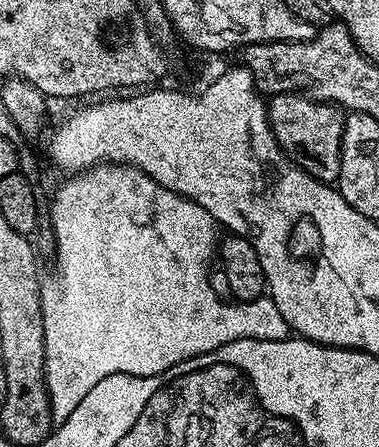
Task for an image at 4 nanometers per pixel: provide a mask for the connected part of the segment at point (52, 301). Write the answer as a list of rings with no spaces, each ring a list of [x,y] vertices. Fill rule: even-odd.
[[[106,163],[90,167],[80,173],[74,174],[57,192],[53,195],[53,204],[49,207],[49,223],[53,226],[53,239],[57,242],[57,291],[61,295],[42,294],[41,297],[41,316],[43,317],[43,337],[45,338],[45,384],[49,390],[49,404],[51,405],[51,413],[53,414],[54,424],[62,423],[67,417],[71,417],[71,413],[75,413],[79,401],[83,401],[83,397],[87,397],[87,393],[91,393],[91,389],[95,389],[95,385],[99,385],[99,381],[103,381],[103,377],[111,377],[112,375],[158,375],[167,369],[171,369],[175,365],[179,365],[184,359],[191,357],[199,357],[203,353],[211,353],[211,349],[219,349],[219,345],[227,345],[236,339],[283,339],[290,334],[287,321],[283,321],[283,317],[279,313],[279,309],[275,309],[275,301],[268,297],[262,297],[251,301],[250,303],[239,303],[236,301],[226,301],[215,295],[211,285],[208,283],[209,271],[205,267],[205,259],[214,258],[215,248],[219,243],[219,225],[211,217],[211,213],[207,213],[207,209],[203,209],[200,205],[193,202],[192,199],[184,199],[182,195],[175,194],[165,187],[158,187],[155,180],[144,175],[137,167],[126,167],[119,163]]]

